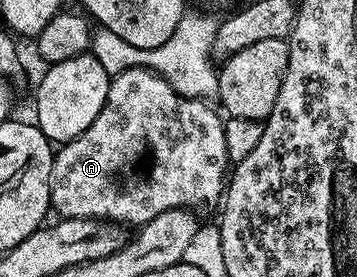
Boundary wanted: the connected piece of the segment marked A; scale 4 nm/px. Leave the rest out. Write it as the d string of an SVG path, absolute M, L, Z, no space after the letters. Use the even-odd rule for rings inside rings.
M131 67L123 71L121 75L111 76L106 101L102 105L98 117L94 117L92 124L77 139L63 144L55 152L52 161L52 184L50 185L51 210L55 214L57 211L57 216L66 219L109 219L125 225L139 225L158 217L158 213L166 213L166 209L174 209L175 207L197 209L196 207L204 207L207 203L219 204L226 190L226 176L229 174L230 164L226 153L224 119L221 112L215 106L213 107L203 99L191 99L185 95L179 95L162 76L146 67Z

